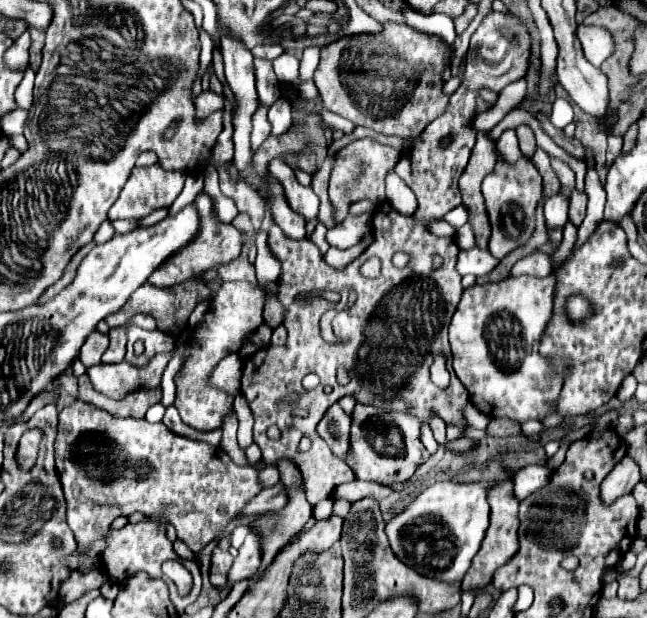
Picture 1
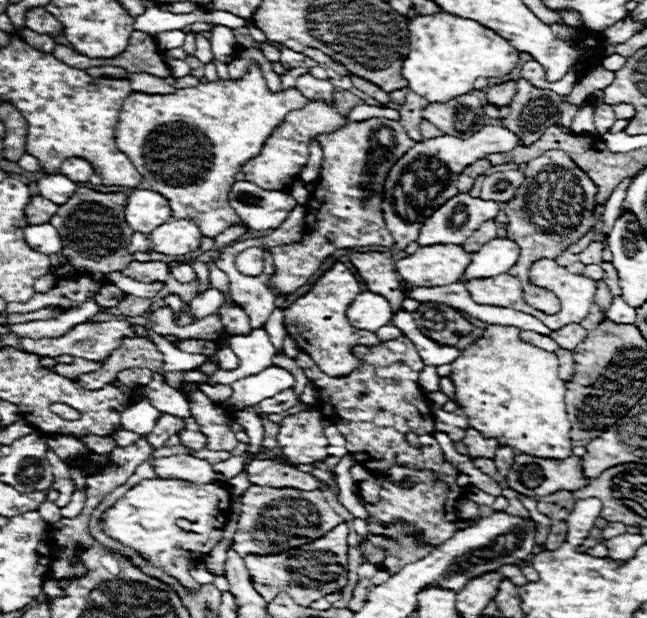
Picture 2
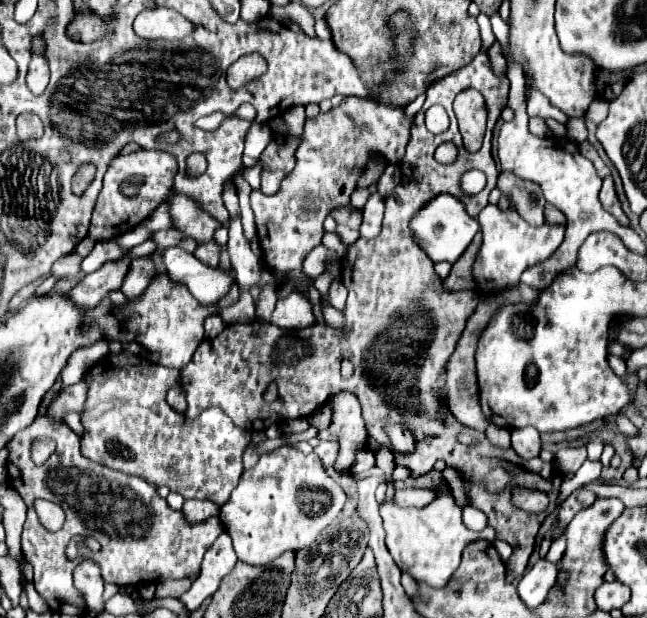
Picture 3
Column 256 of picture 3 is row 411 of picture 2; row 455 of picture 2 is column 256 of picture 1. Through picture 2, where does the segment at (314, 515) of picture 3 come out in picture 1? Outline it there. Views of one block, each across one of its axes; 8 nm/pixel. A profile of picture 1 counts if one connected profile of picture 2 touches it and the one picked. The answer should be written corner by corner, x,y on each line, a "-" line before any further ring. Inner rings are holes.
252,528
240,548
240,554
234,558
234,564
228,572
230,584
250,578
252,574
258,572
260,566
262,566
262,536

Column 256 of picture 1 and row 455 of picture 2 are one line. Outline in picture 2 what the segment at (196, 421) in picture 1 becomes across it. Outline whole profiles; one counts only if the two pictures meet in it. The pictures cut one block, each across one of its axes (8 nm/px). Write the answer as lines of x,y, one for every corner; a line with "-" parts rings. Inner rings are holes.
302,410
290,414
280,422
278,444
284,450
284,456
296,464
312,464
324,460
326,448
322,446
322,428
324,418
316,410

